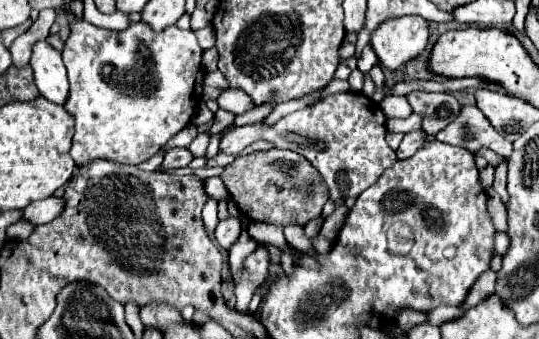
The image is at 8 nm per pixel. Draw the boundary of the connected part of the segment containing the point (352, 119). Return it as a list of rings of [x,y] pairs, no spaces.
[[[343,92],[335,96],[327,96],[325,100],[297,110],[275,126],[265,126],[261,122],[233,128],[229,130],[219,144],[219,152],[223,154],[239,154],[245,146],[257,140],[269,140],[277,148],[293,150],[305,156],[323,176],[329,186],[331,200],[339,200],[345,196],[359,196],[367,186],[371,186],[383,170],[387,170],[395,160],[395,152],[385,142],[385,114],[381,108],[371,102],[365,94]]]

